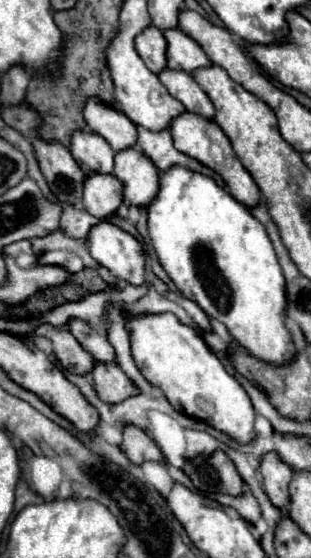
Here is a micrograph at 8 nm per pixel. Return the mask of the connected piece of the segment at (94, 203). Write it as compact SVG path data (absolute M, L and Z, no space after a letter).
M92 173L84 179L84 209L94 217L112 215L122 203L122 183L114 175Z

